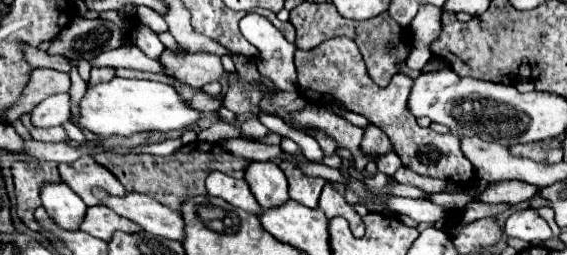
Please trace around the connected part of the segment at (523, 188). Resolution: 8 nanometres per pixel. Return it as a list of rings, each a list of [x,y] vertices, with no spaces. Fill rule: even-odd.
[[[503,181],[503,183],[489,183],[487,189],[481,191],[479,199],[483,203],[509,203],[517,205],[537,195],[537,187],[523,183],[523,181]]]

